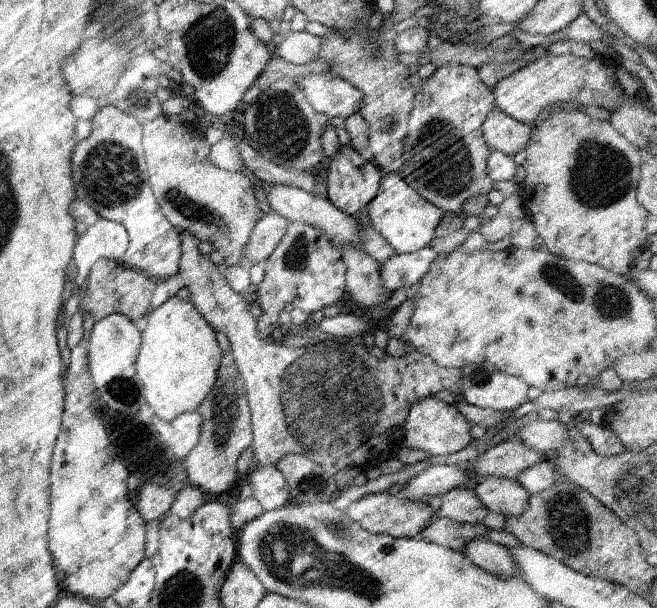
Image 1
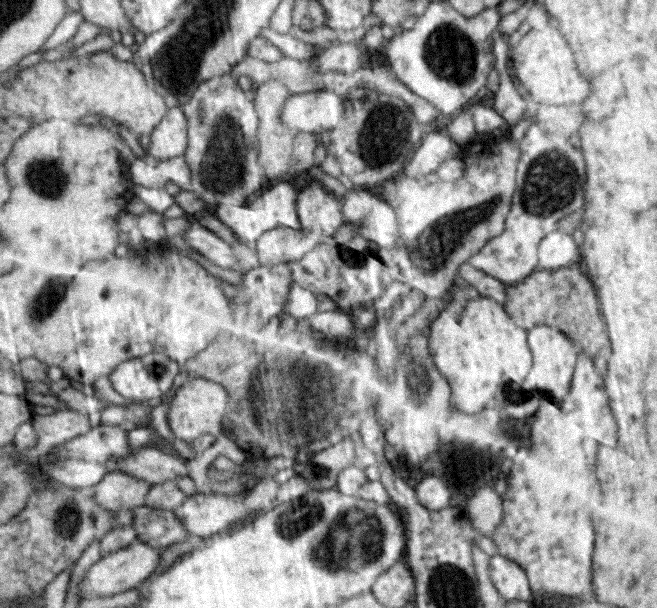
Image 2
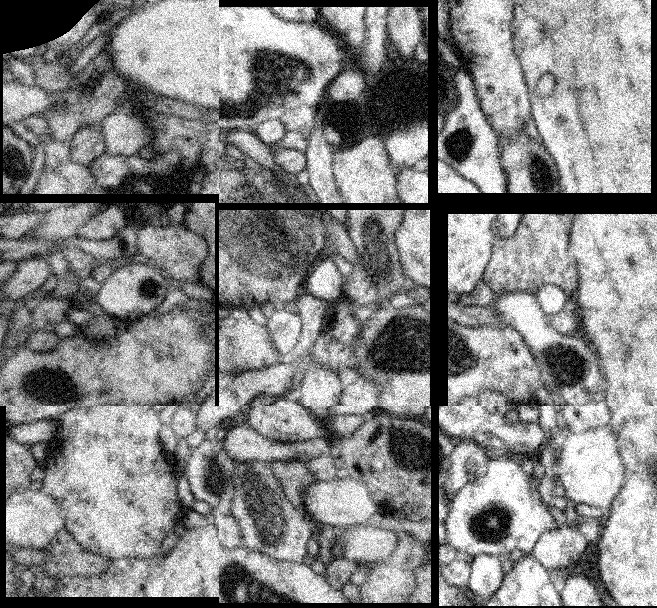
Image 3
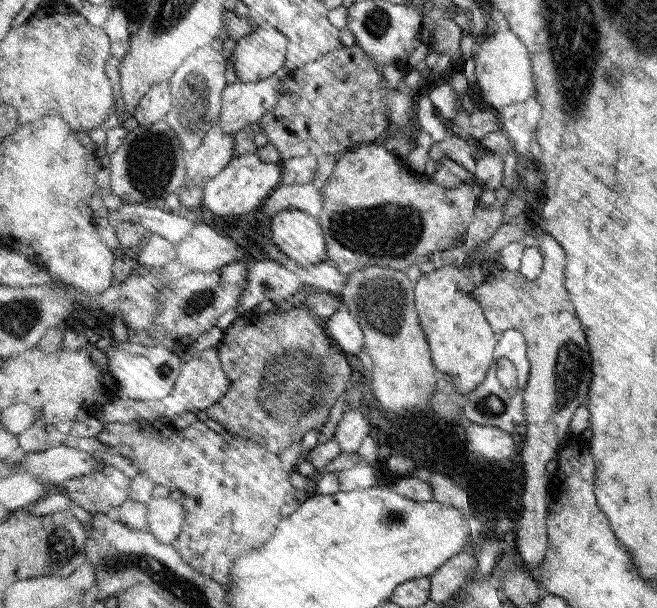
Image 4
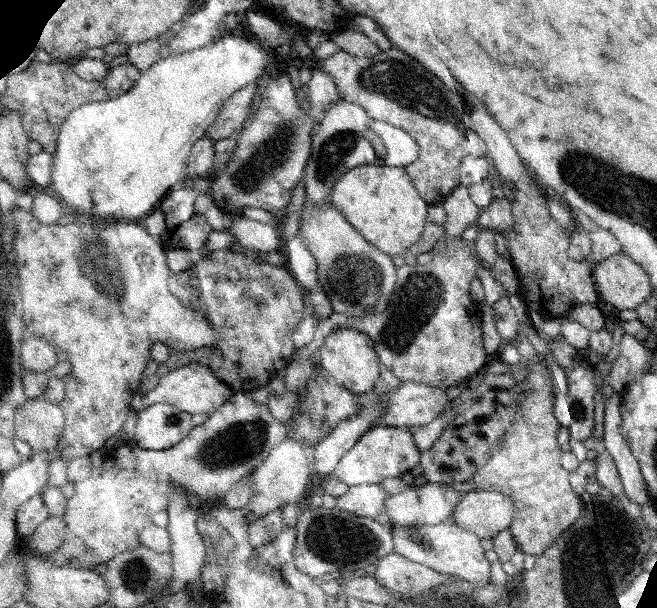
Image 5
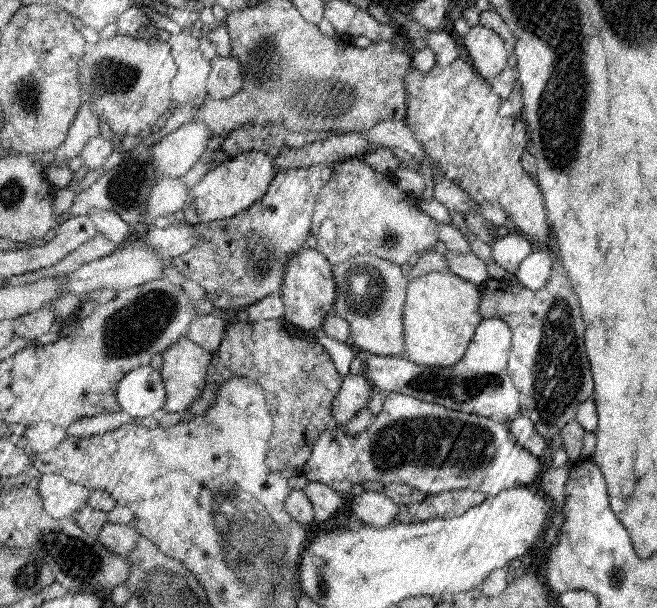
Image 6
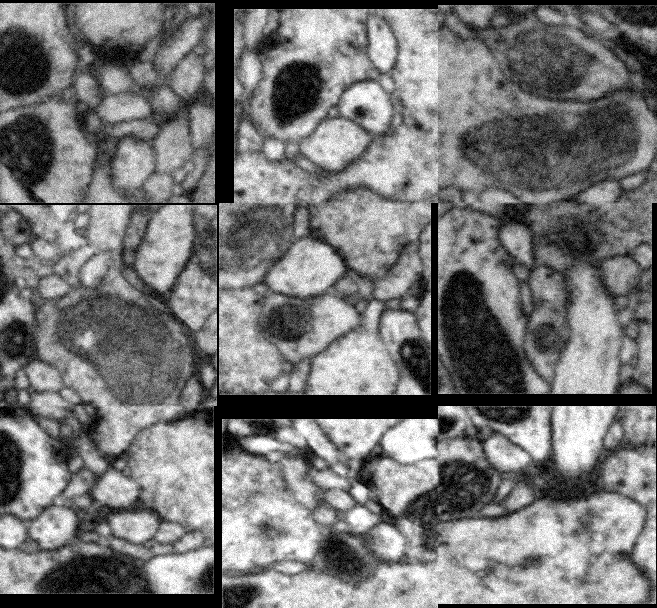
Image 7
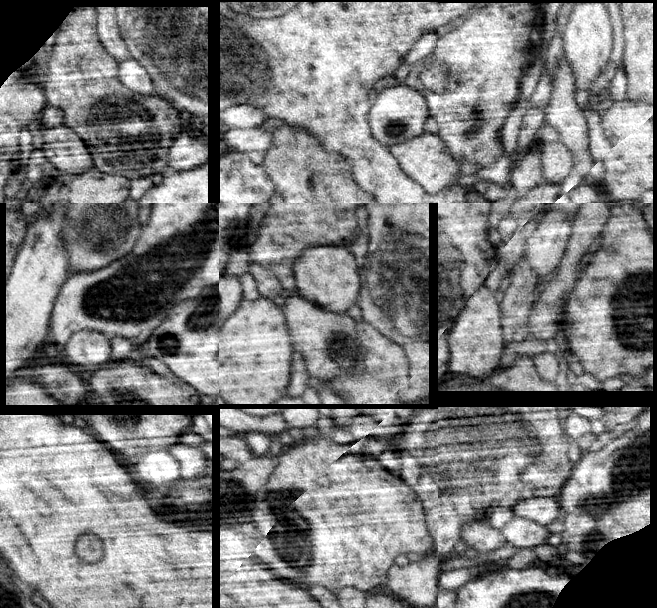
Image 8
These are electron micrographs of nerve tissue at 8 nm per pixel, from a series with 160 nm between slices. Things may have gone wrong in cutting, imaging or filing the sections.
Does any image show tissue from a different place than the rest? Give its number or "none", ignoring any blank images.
none

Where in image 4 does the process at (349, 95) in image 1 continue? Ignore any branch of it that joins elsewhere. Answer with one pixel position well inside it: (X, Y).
(243, 104)

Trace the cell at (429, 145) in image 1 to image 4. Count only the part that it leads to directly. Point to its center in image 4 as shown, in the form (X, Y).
(195, 88)

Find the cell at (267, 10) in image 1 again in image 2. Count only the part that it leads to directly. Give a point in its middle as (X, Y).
(390, 7)

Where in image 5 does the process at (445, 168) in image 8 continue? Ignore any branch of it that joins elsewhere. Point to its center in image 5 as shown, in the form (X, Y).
(193, 389)

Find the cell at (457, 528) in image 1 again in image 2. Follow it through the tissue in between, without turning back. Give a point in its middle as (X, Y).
(160, 530)

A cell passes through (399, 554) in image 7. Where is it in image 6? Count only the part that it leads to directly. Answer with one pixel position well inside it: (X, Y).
(534, 272)

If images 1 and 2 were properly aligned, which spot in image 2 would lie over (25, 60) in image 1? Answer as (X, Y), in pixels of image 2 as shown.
(648, 68)

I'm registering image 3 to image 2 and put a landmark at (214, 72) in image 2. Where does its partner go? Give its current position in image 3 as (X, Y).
(283, 569)

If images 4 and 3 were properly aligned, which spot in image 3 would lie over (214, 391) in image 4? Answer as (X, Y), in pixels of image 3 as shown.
(184, 251)

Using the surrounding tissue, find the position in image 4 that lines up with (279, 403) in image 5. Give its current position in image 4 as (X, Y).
(225, 292)

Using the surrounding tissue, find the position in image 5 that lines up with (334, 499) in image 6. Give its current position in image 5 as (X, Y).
(171, 208)

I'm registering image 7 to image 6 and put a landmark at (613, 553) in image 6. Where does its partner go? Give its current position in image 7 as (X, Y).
(640, 487)

